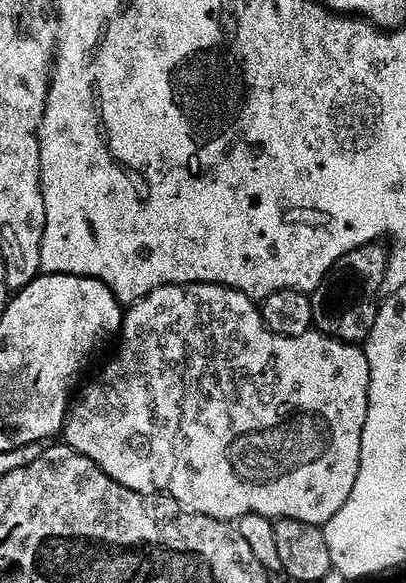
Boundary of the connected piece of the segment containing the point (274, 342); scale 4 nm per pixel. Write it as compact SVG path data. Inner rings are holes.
M214 284L157 288L124 313L118 342L115 359L100 372L96 382L88 384L80 398L78 395L77 400L72 401L62 433L66 445L93 460L93 464L117 480L117 484L138 494L166 495L195 514L219 518L223 522L256 514L272 520L288 518L322 528L345 508L345 500L353 496L353 484L357 484L357 472L361 468L361 436L365 432L369 408L369 360L358 345L339 342L318 332L296 338L277 336L267 329L260 307L252 299L239 290Z

